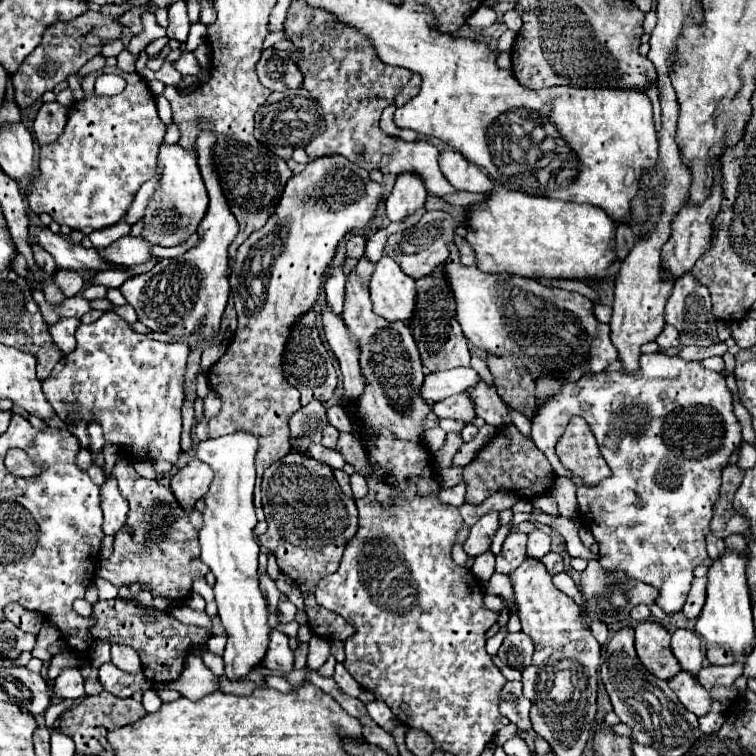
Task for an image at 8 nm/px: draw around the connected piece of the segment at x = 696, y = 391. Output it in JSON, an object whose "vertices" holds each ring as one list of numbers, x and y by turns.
{"vertices":[[642,354,636,372,586,374,578,382,564,384,556,396,550,396,540,404,532,418,532,440,546,454,558,476,568,476,554,446,562,436,564,426,570,422,570,416,582,416,588,422,600,452,612,470,612,476,598,486,576,484,582,522,600,544,600,566,606,572,624,572,628,578,654,586,658,590,656,604,666,614,680,612,694,580,692,570,698,564,712,564,706,554,704,536,710,532,708,524,712,506,718,498,722,468,742,442,740,424,732,412,732,396,724,376,678,356]]}

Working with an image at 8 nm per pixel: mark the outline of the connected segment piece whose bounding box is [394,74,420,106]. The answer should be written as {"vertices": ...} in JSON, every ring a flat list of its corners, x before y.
{"vertices":[[412,74,410,82,408,82,408,84,400,90,400,94,394,98,394,104,396,104,396,106,406,104,408,100,412,100,412,98,418,94,418,90,420,90,420,76,418,76,418,74]]}

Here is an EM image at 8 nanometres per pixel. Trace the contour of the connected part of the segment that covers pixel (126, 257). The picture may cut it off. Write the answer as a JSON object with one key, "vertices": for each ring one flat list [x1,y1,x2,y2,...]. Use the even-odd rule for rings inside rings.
{"vertices":[[128,234,126,238,120,238,118,242,110,244,108,248,102,248,100,254,104,260,108,260,112,264,134,266,134,264,144,264,150,258,154,258,152,248,154,248,154,244,146,242,146,238]]}

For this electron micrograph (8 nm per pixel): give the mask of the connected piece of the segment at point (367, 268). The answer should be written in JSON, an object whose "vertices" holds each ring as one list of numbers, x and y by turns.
{"vertices":[[366,258,358,260,358,266,356,266,356,276,358,276,358,280,360,280,364,286,368,286,370,276,372,276,372,270,374,270,374,264,370,264]]}

